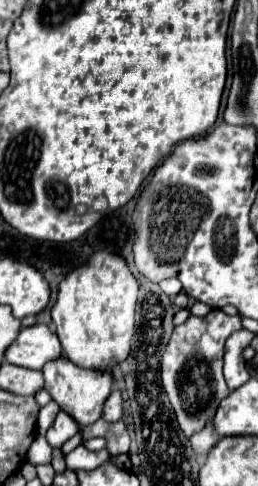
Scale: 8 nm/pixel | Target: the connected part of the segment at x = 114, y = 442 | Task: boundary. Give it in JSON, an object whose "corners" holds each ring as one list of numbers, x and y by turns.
{"corners":[[98,420,92,426,84,428,82,436,102,436,106,440,106,450,112,456,116,456,116,454,128,454,128,448,130,448,130,436,128,436,126,424,122,420,118,420,114,424]]}

